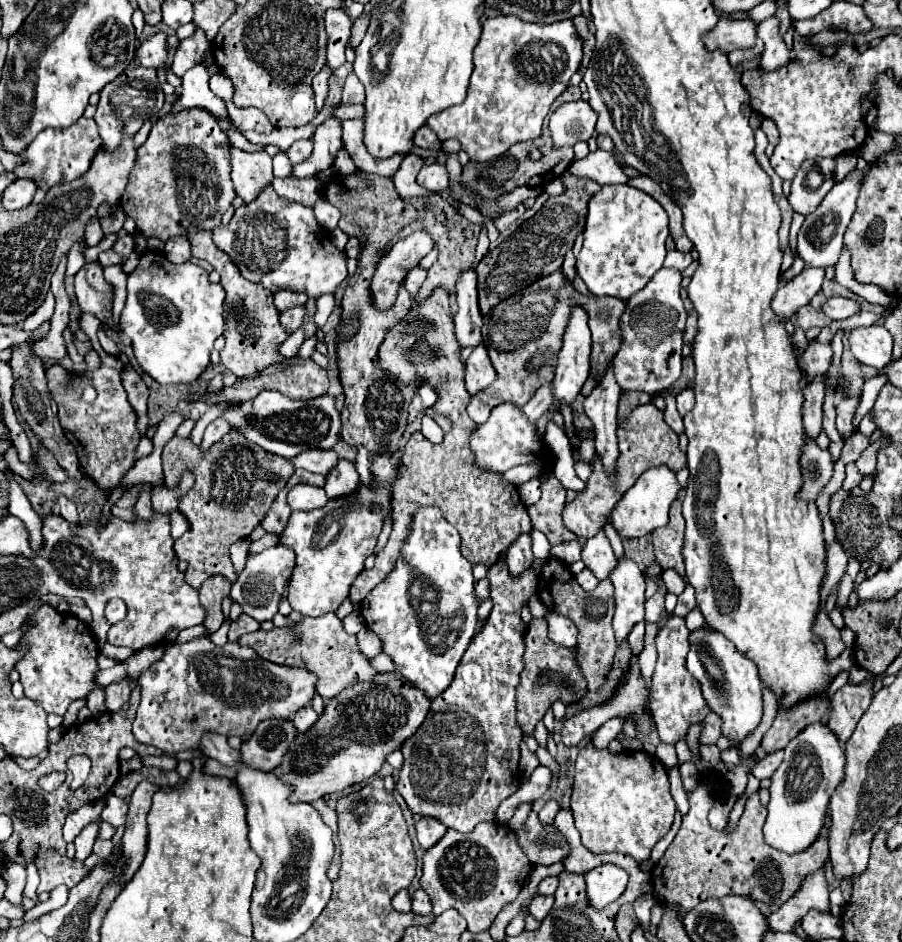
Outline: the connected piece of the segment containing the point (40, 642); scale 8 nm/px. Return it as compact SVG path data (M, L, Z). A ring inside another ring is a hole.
M42 604L28 620L18 642L18 648L24 650L24 658L16 664L24 694L38 702L48 714L64 716L74 700L86 698L90 690L98 688L94 682L98 674L98 642L88 626L60 614L50 604Z

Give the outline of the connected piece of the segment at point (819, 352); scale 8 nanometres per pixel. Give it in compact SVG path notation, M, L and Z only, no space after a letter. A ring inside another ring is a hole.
M810 344L798 358L798 366L800 366L802 374L804 374L802 380L806 382L806 380L812 380L812 378L824 376L826 370L828 370L830 358L832 358L830 344L826 344L826 346Z

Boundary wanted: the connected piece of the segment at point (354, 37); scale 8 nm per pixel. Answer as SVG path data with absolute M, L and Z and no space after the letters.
M362 13L360 17L354 22L351 28L351 36L349 38L348 43L356 48L360 42L362 42L362 38L364 38L366 34L366 30L370 23L370 14Z

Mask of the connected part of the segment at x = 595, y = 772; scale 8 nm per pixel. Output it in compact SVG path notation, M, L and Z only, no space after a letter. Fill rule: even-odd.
M590 744L584 746L576 758L570 808L582 844L592 854L622 852L636 862L650 858L654 844L672 828L676 812L666 768L656 756L650 756L644 750L610 754L608 750L594 750Z

